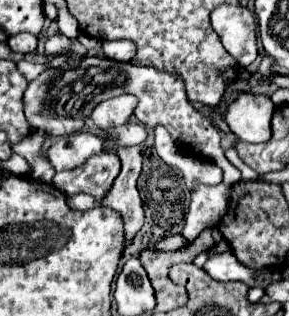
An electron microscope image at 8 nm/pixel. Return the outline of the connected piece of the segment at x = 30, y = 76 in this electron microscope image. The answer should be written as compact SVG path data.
M19 61L17 67L19 67L19 71L23 73L23 77L25 77L27 81L37 79L37 77L47 69L47 67L41 65L41 63L29 63L29 61Z

